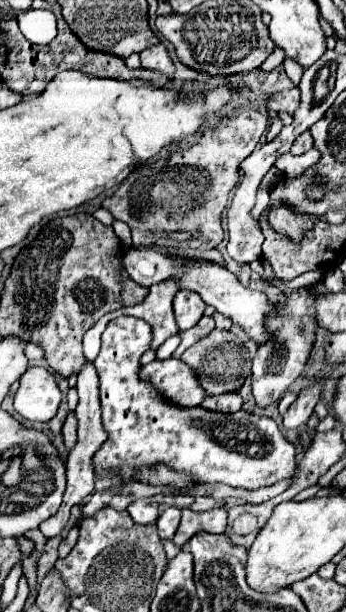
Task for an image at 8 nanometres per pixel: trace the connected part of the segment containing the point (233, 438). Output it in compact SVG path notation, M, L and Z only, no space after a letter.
M121 315L107 323L101 335L101 351L93 361L99 375L99 391L101 391L101 411L103 411L103 429L107 433L107 441L93 455L93 467L99 477L119 477L121 483L135 481L135 475L141 467L153 467L153 463L165 463L173 467L173 471L185 471L193 475L199 483L225 483L241 489L261 489L273 485L281 479L289 479L295 471L295 447L289 443L279 431L277 423L269 417L257 417L247 411L237 411L233 415L221 411L205 411L201 405L197 407L177 407L169 403L157 393L149 383L139 377L141 357L151 349L151 327L143 319Z

